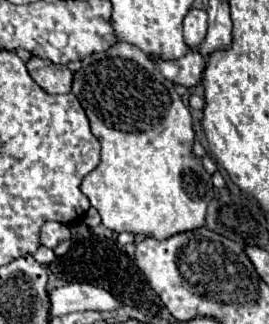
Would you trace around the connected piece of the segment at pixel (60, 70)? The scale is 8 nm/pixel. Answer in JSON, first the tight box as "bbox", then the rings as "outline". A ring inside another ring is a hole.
{"bbox":[26,57,74,95],"outline":[[[32,57],[30,61],[26,61],[26,67],[28,67],[30,77],[32,77],[46,93],[50,93],[50,95],[60,95],[60,93],[68,93],[68,91],[70,91],[74,73],[72,73],[66,65],[50,63],[50,59]]]}

